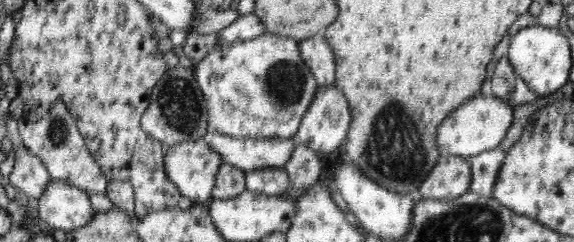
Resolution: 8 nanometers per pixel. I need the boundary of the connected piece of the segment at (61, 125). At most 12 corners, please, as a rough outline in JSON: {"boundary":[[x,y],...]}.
{"boundary":[[61,99],[18,120],[52,181],[106,194],[109,180]]}

